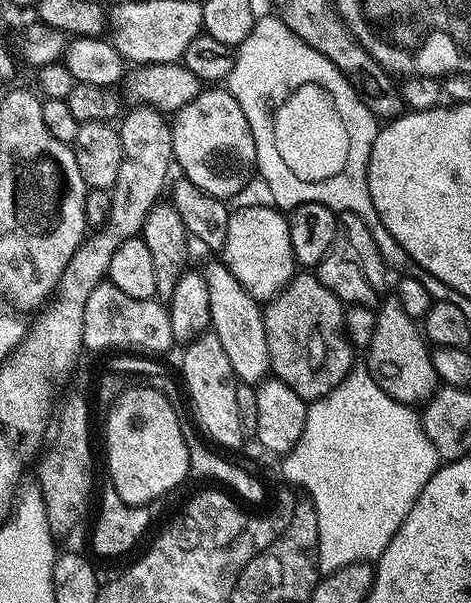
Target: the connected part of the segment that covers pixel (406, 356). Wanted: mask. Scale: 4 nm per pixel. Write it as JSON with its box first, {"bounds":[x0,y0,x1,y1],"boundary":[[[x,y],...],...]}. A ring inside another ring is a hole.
{"bounds":[366,297,438,405],"boundary":[[[388,297],[383,303],[384,300],[375,308],[373,339],[366,348],[367,369],[374,381],[378,381],[380,388],[390,397],[394,397],[394,401],[409,405],[423,404],[438,387],[430,344],[417,320],[409,317],[406,309],[402,309],[402,301]]]}

